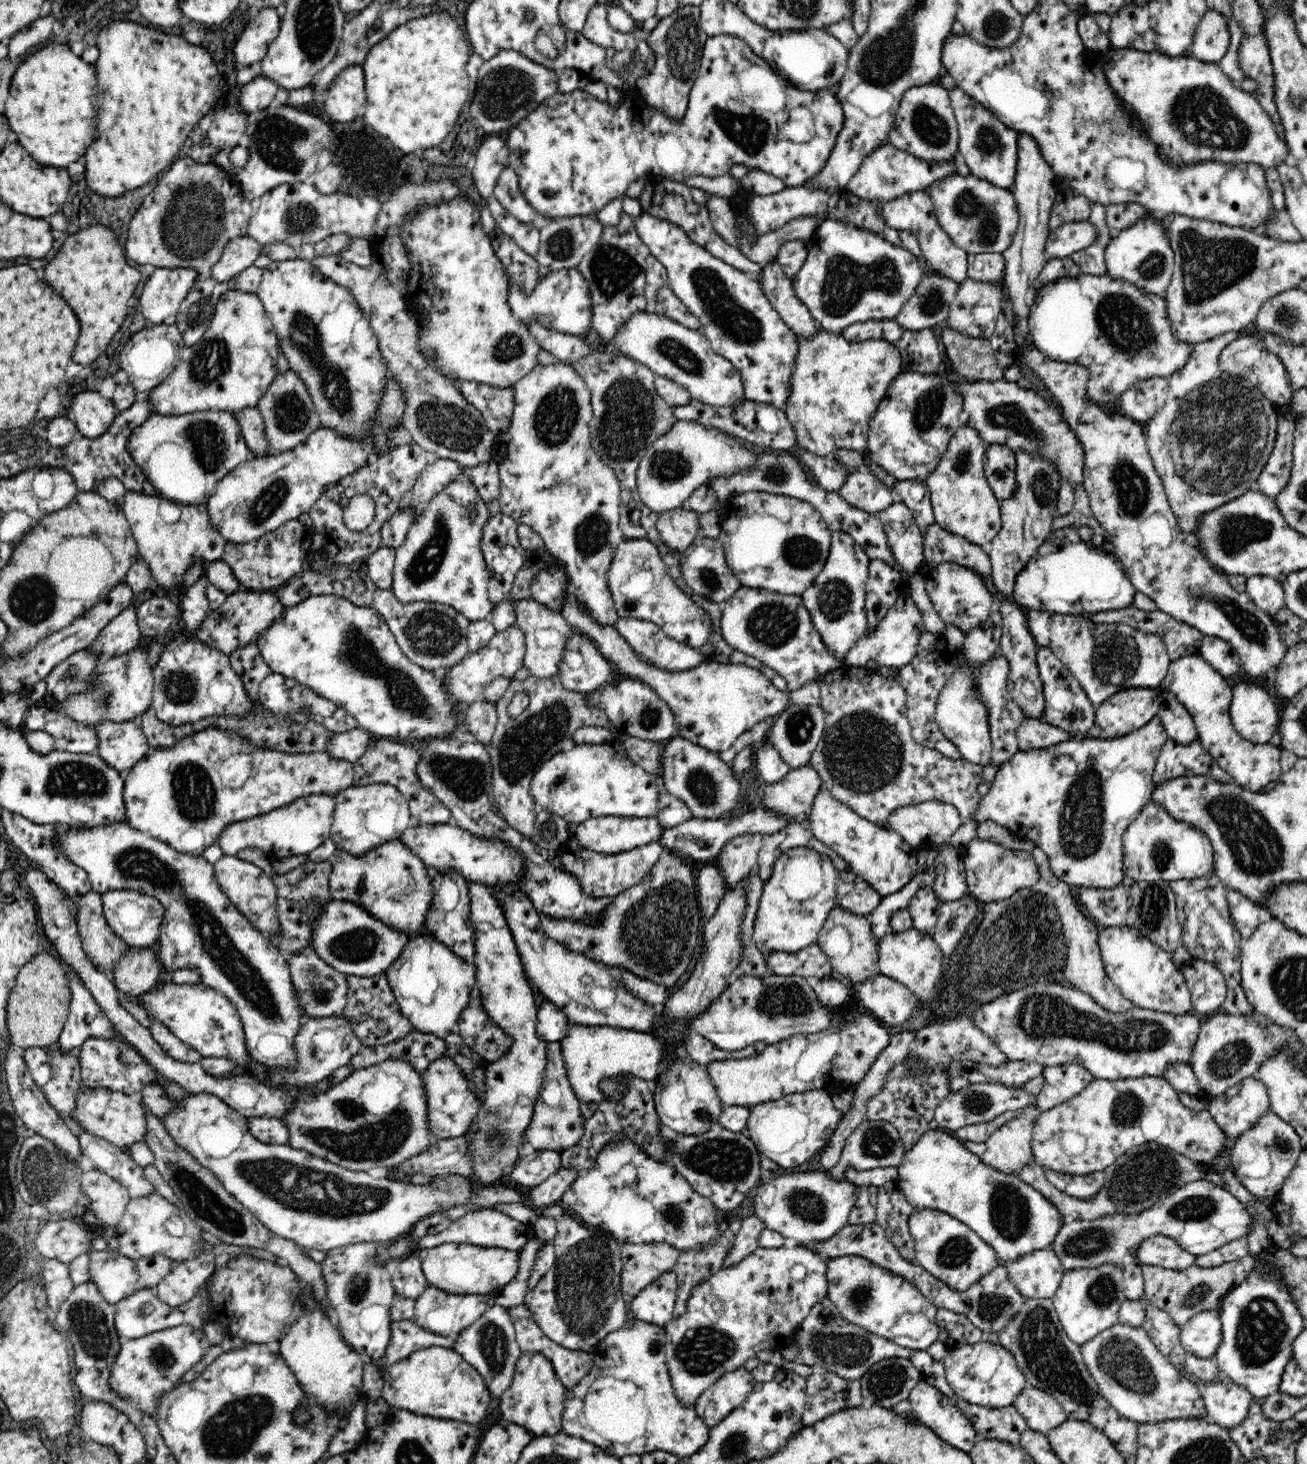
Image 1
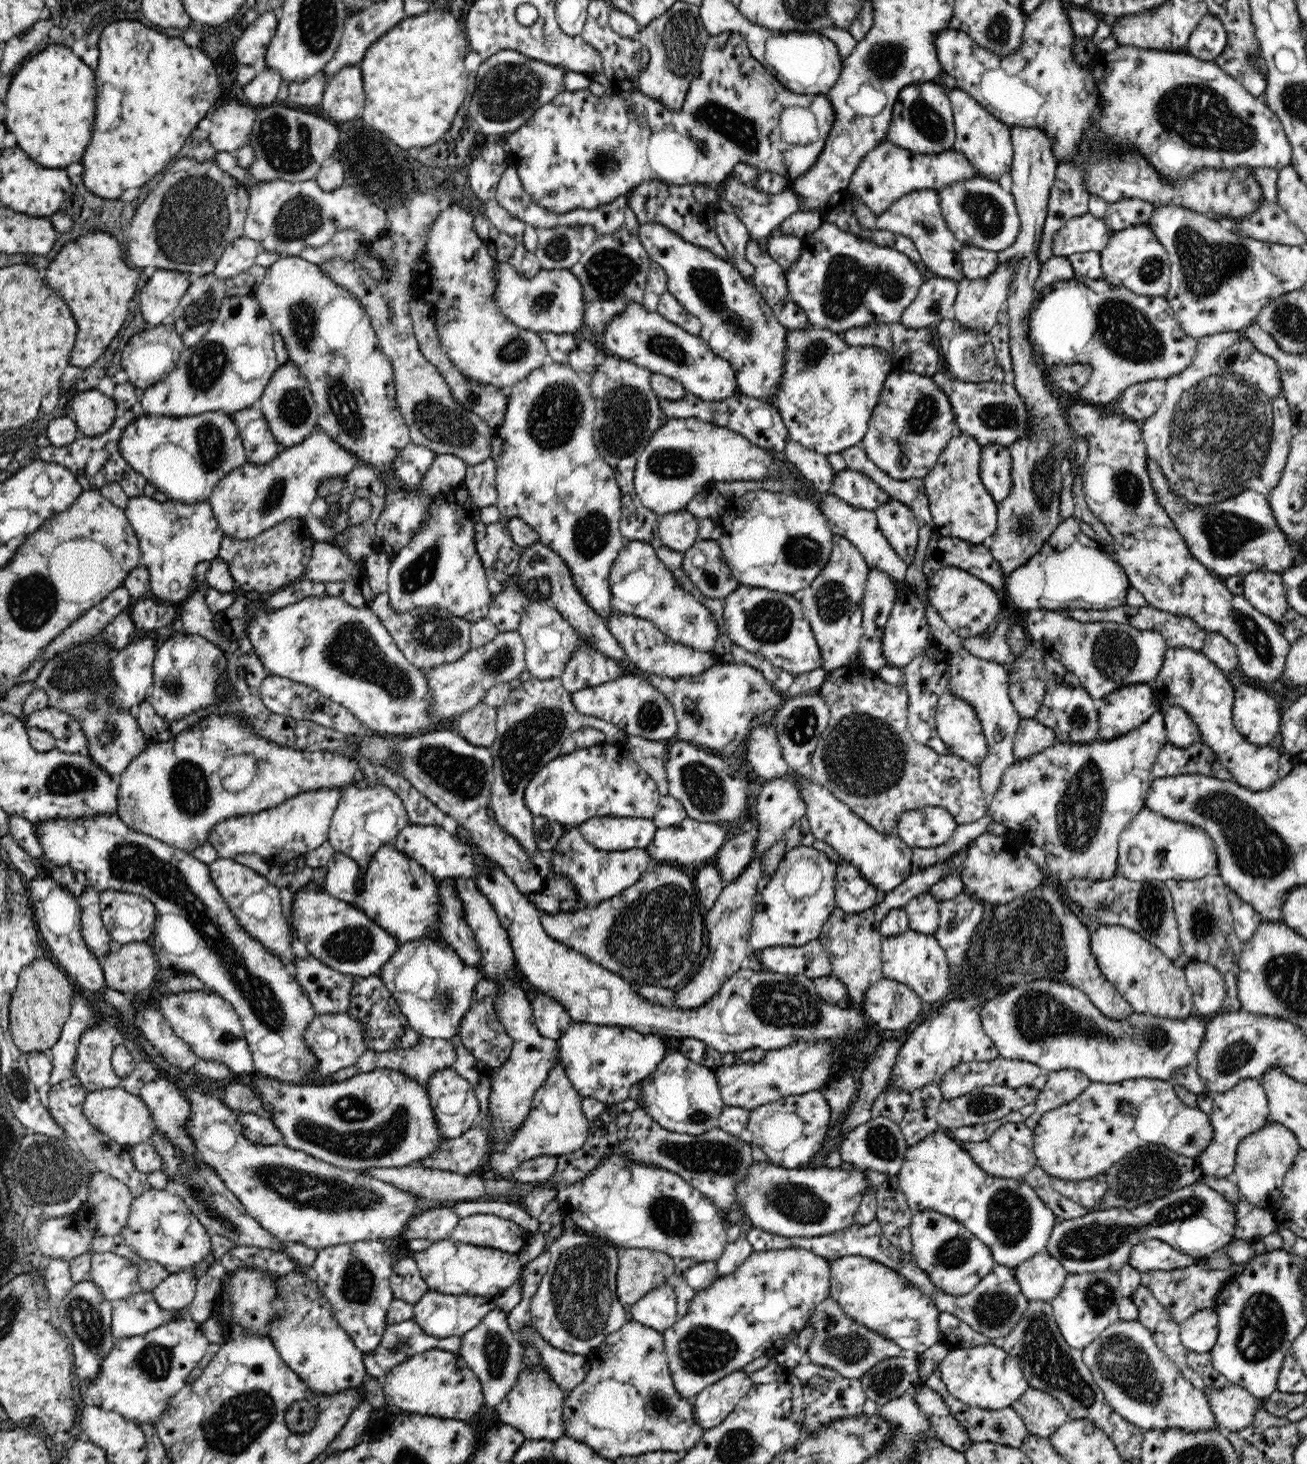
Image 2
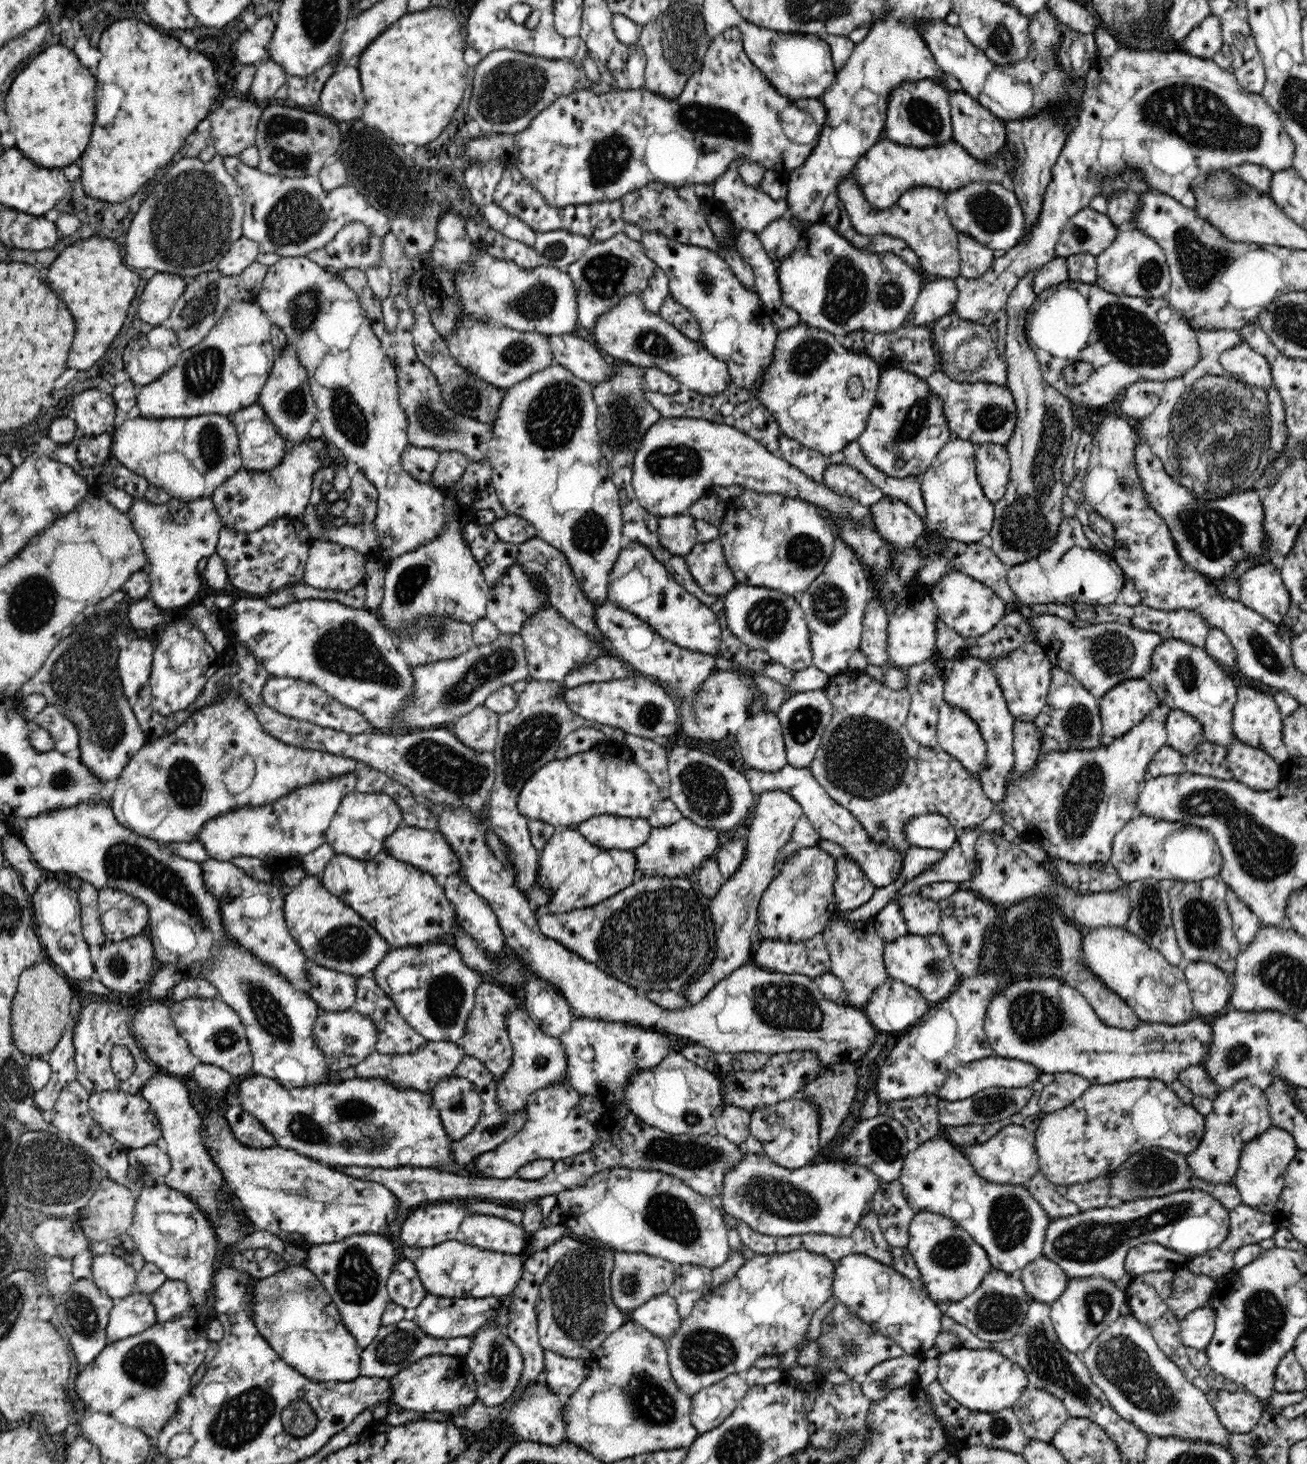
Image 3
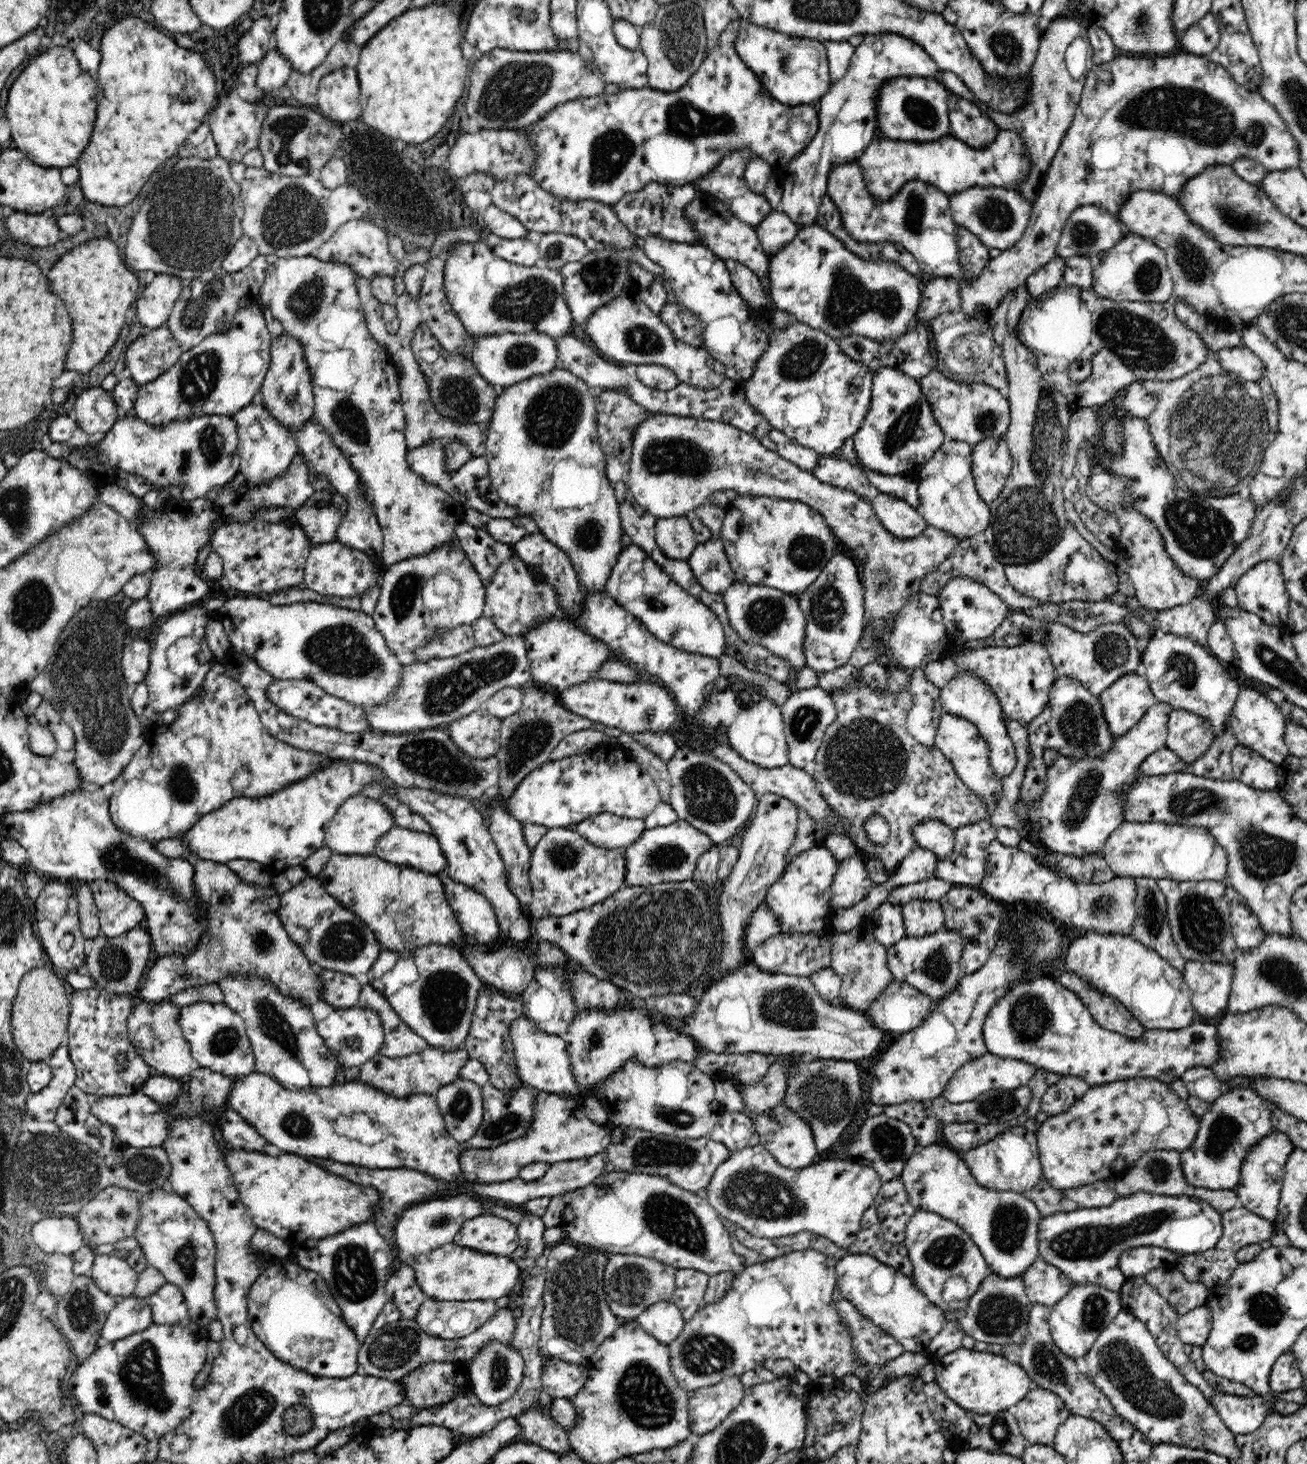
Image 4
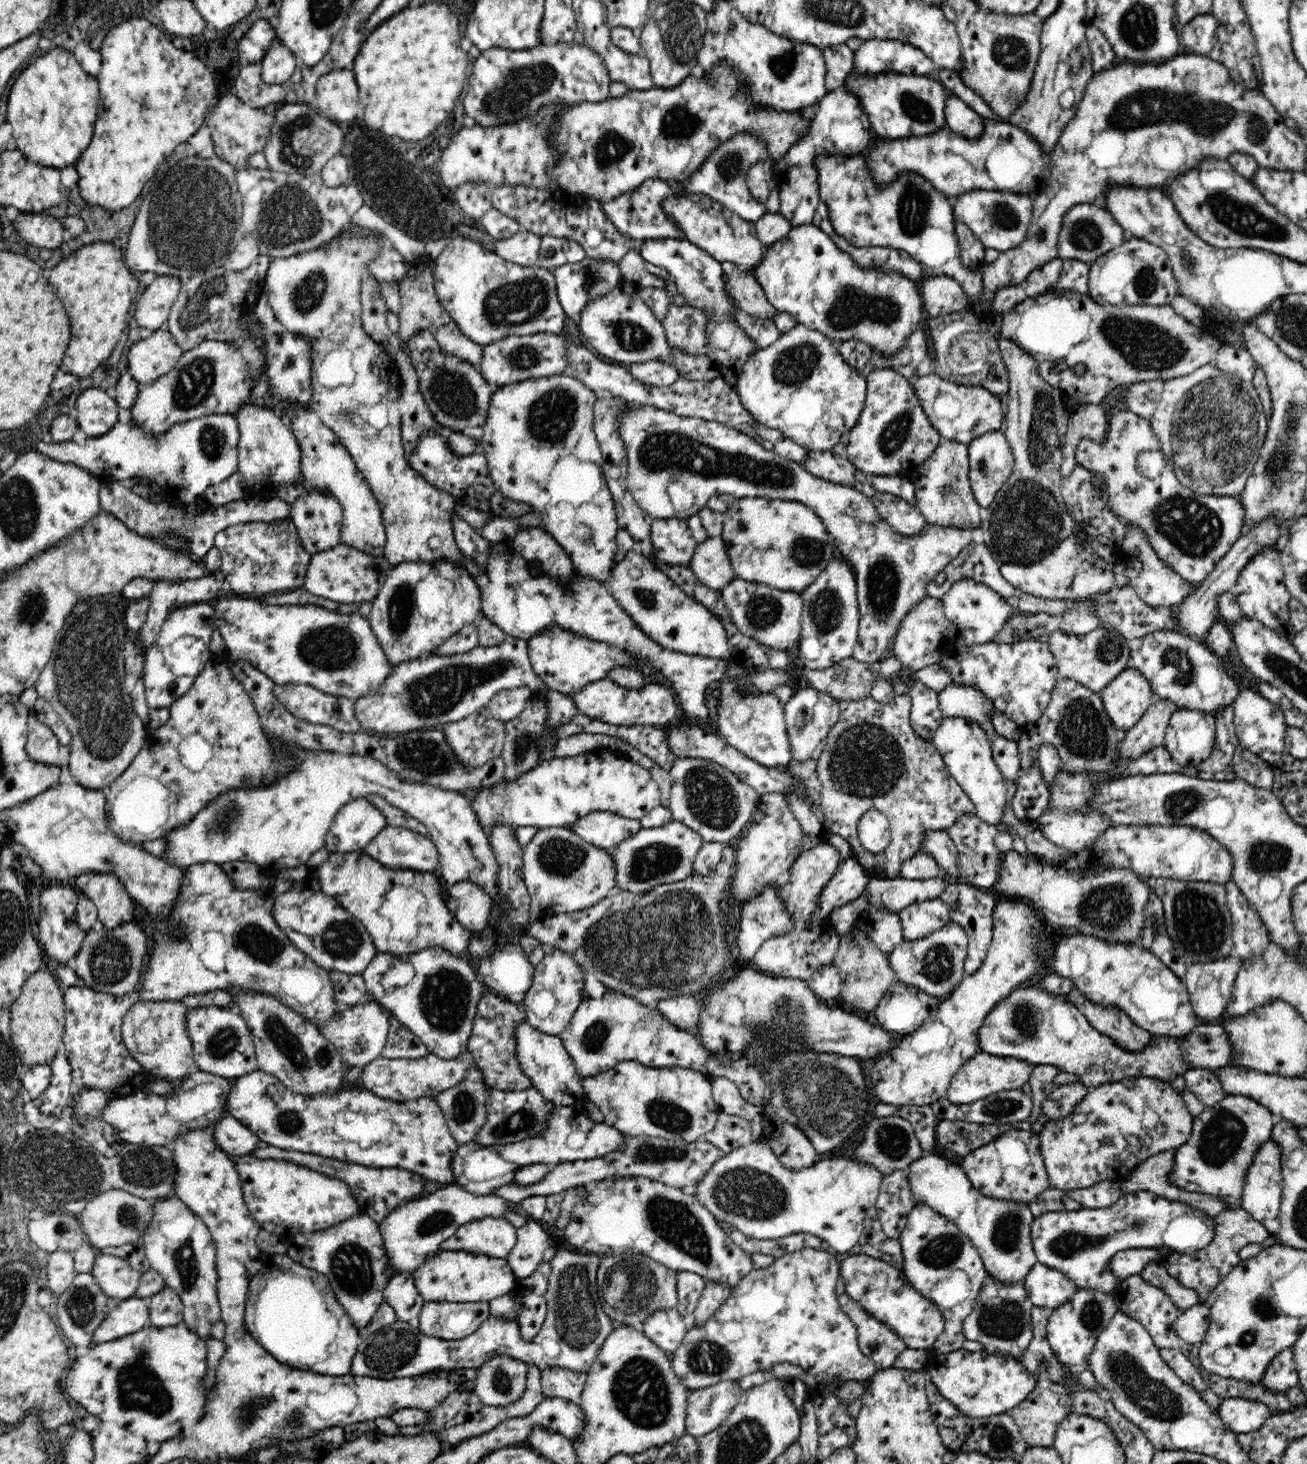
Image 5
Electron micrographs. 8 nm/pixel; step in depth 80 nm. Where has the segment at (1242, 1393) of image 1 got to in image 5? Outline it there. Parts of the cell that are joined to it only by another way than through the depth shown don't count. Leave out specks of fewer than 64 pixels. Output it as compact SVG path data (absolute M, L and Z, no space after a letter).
M1225 1398L1218 1408L1220 1419L1236 1435L1259 1430L1272 1414L1266 1404L1244 1398Z

